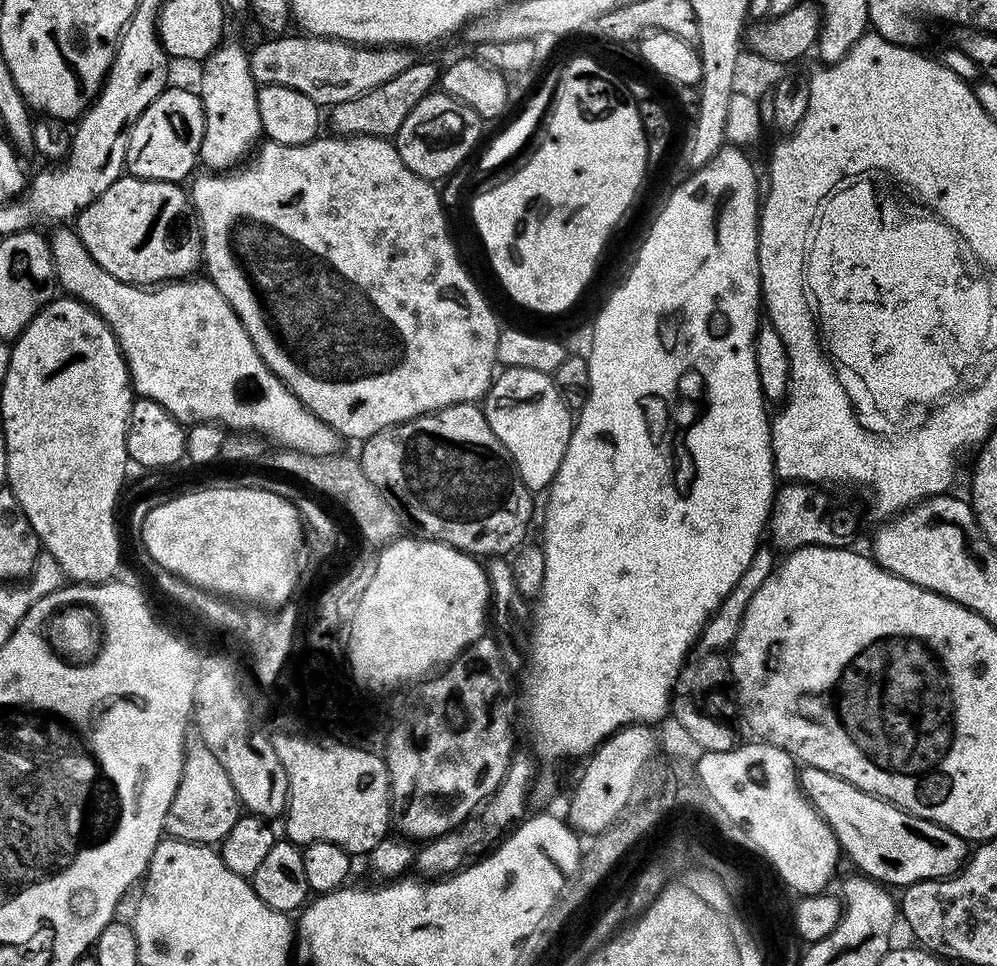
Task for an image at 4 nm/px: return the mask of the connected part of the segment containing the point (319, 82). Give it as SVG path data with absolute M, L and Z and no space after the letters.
M273 35L264 38L256 49L248 52L250 74L257 85L286 86L306 94L315 104L333 106L356 99L406 70L413 63L411 51L400 46L361 46L347 44L327 36Z

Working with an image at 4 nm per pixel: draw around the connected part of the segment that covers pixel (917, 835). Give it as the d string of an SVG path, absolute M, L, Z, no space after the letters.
M807 766L799 769L800 788L839 844L841 853L856 863L857 873L878 884L907 886L923 880L955 876L970 856L969 841L929 820L903 812L895 804L855 788L850 782Z

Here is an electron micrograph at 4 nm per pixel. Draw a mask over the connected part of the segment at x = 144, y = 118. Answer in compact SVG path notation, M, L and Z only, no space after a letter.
M175 86L165 88L146 110L142 110L128 132L124 159L127 175L171 184L187 181L193 175L192 167L200 160L203 132L204 110L199 95L193 89L191 92Z

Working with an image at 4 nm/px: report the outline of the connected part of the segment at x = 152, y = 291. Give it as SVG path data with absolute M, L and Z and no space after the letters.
M60 226L56 233L51 233L50 247L52 249L52 261L56 267L56 283L61 289L65 288L67 295L74 300L80 300L86 306L90 306L106 323L110 326L110 330L114 334L114 338L118 342L118 346L122 350L124 360L128 363L128 376L132 379L132 387L137 397L145 400L153 400L162 406L173 416L174 419L180 421L184 426L206 423L212 421L215 424L221 424L225 429L235 430L237 433L255 434L257 437L263 438L269 445L275 446L280 450L290 452L305 452L311 456L334 456L337 455L339 444L342 444L341 437L337 436L334 429L326 422L318 419L312 411L306 407L300 399L298 399L282 381L278 379L274 373L269 370L262 362L262 358L258 354L258 350L254 350L254 342L250 342L250 334L246 334L246 330L242 326L242 322L238 318L238 314L234 314L234 310L230 306L230 302L226 302L226 298L222 298L220 291L213 286L212 281L207 278L185 278L183 280L173 280L167 284L159 286L141 286L139 284L127 284L118 278L114 278L114 274L106 274L106 270L102 270L102 266L98 266L98 262L94 262L94 258L90 258L90 254L86 250L86 246L82 246L82 242L78 238L78 234L71 227Z

